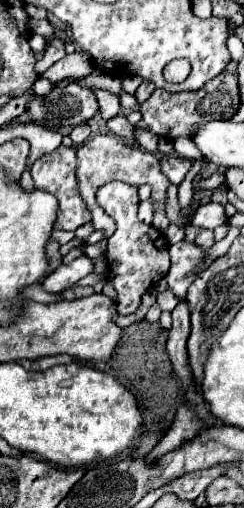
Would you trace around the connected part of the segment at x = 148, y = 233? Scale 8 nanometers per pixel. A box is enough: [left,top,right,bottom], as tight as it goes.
[98,181,170,315]

